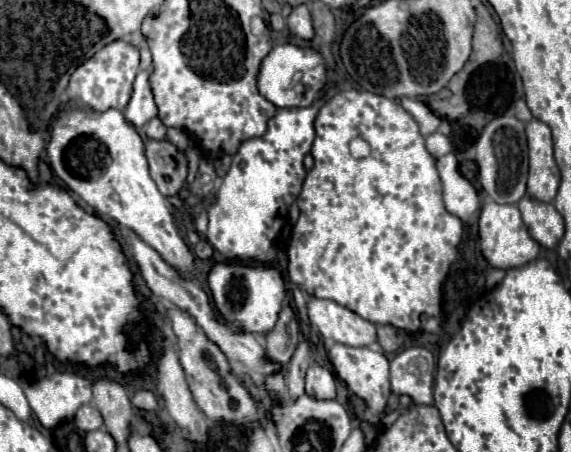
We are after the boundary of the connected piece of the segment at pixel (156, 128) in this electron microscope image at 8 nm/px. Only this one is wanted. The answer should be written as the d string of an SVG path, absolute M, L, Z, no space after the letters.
M152 118L146 126L146 136L152 140L162 140L162 138L166 138L166 130L168 128L160 122L160 118Z

